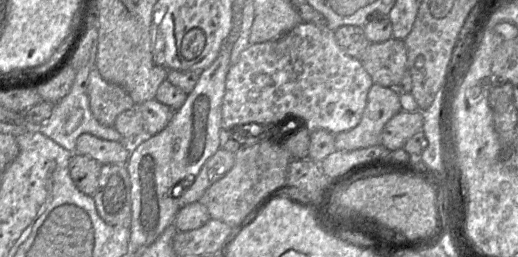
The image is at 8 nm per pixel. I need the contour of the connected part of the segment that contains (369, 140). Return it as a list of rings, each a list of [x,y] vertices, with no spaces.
[[[373,83],[358,125],[335,135],[336,150],[353,151],[380,144],[385,124],[401,110],[396,89]]]

